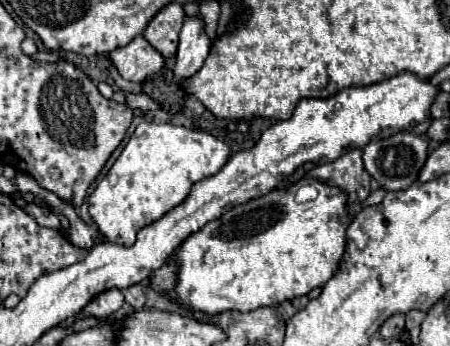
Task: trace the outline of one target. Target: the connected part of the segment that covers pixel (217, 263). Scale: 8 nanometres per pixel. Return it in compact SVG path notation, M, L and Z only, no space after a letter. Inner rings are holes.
M312 178L300 180L284 190L272 190L266 196L230 208L226 214L222 214L222 218L208 222L202 230L190 234L190 238L186 238L170 256L170 260L176 264L176 304L182 310L194 308L198 312L216 316L226 310L250 312L260 306L278 306L284 300L304 296L312 288L324 286L338 270L338 262L342 260L346 246L344 234L348 222L350 216L346 212L346 194L336 186L328 186ZM302 184L314 184L318 198L306 204L296 204L294 194Z

